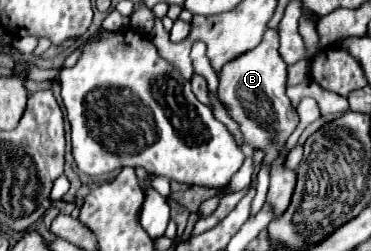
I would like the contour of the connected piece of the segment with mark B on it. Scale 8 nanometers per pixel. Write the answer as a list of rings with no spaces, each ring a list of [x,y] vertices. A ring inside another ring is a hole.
[[[268,29],[254,49],[226,63],[226,69],[218,73],[218,79],[220,99],[228,103],[228,113],[240,125],[244,141],[254,145],[254,149],[266,151],[266,157],[262,161],[270,165],[270,189],[266,199],[274,205],[278,217],[286,211],[286,205],[290,203],[290,193],[294,191],[294,171],[284,169],[282,163],[286,157],[284,143],[298,125],[298,113],[296,109],[292,109],[286,97],[286,63],[278,53],[278,33],[274,29]]]

